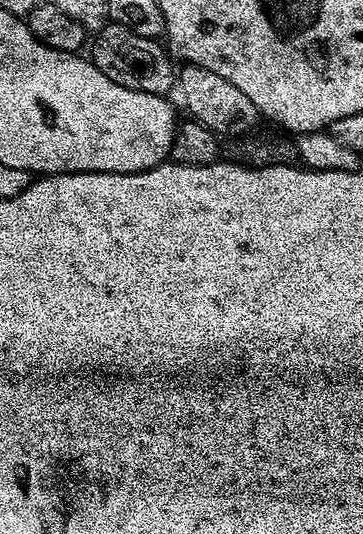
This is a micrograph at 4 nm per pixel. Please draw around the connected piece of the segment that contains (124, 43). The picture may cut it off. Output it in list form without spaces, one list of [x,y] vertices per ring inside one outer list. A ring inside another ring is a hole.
[[[108,21],[99,31],[95,32],[90,58],[96,68],[110,81],[118,81],[118,85],[126,85],[130,89],[138,89],[146,93],[167,96],[168,90],[174,87],[174,67],[168,60],[168,55],[159,46],[157,40],[138,37],[130,29]]]

